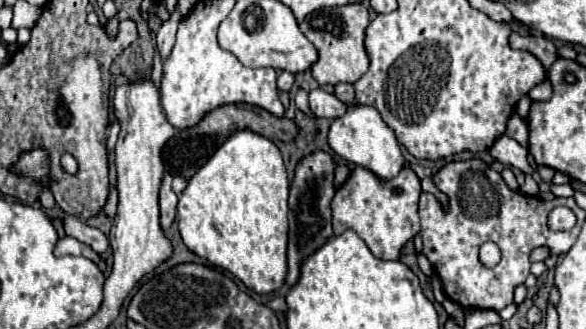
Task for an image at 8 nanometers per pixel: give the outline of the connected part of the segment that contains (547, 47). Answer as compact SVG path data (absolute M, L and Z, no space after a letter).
M511 32L509 46L515 48L515 50L527 50L527 52L535 54L543 62L545 68L549 68L557 60L553 42L543 38L543 36L521 36L517 32Z

